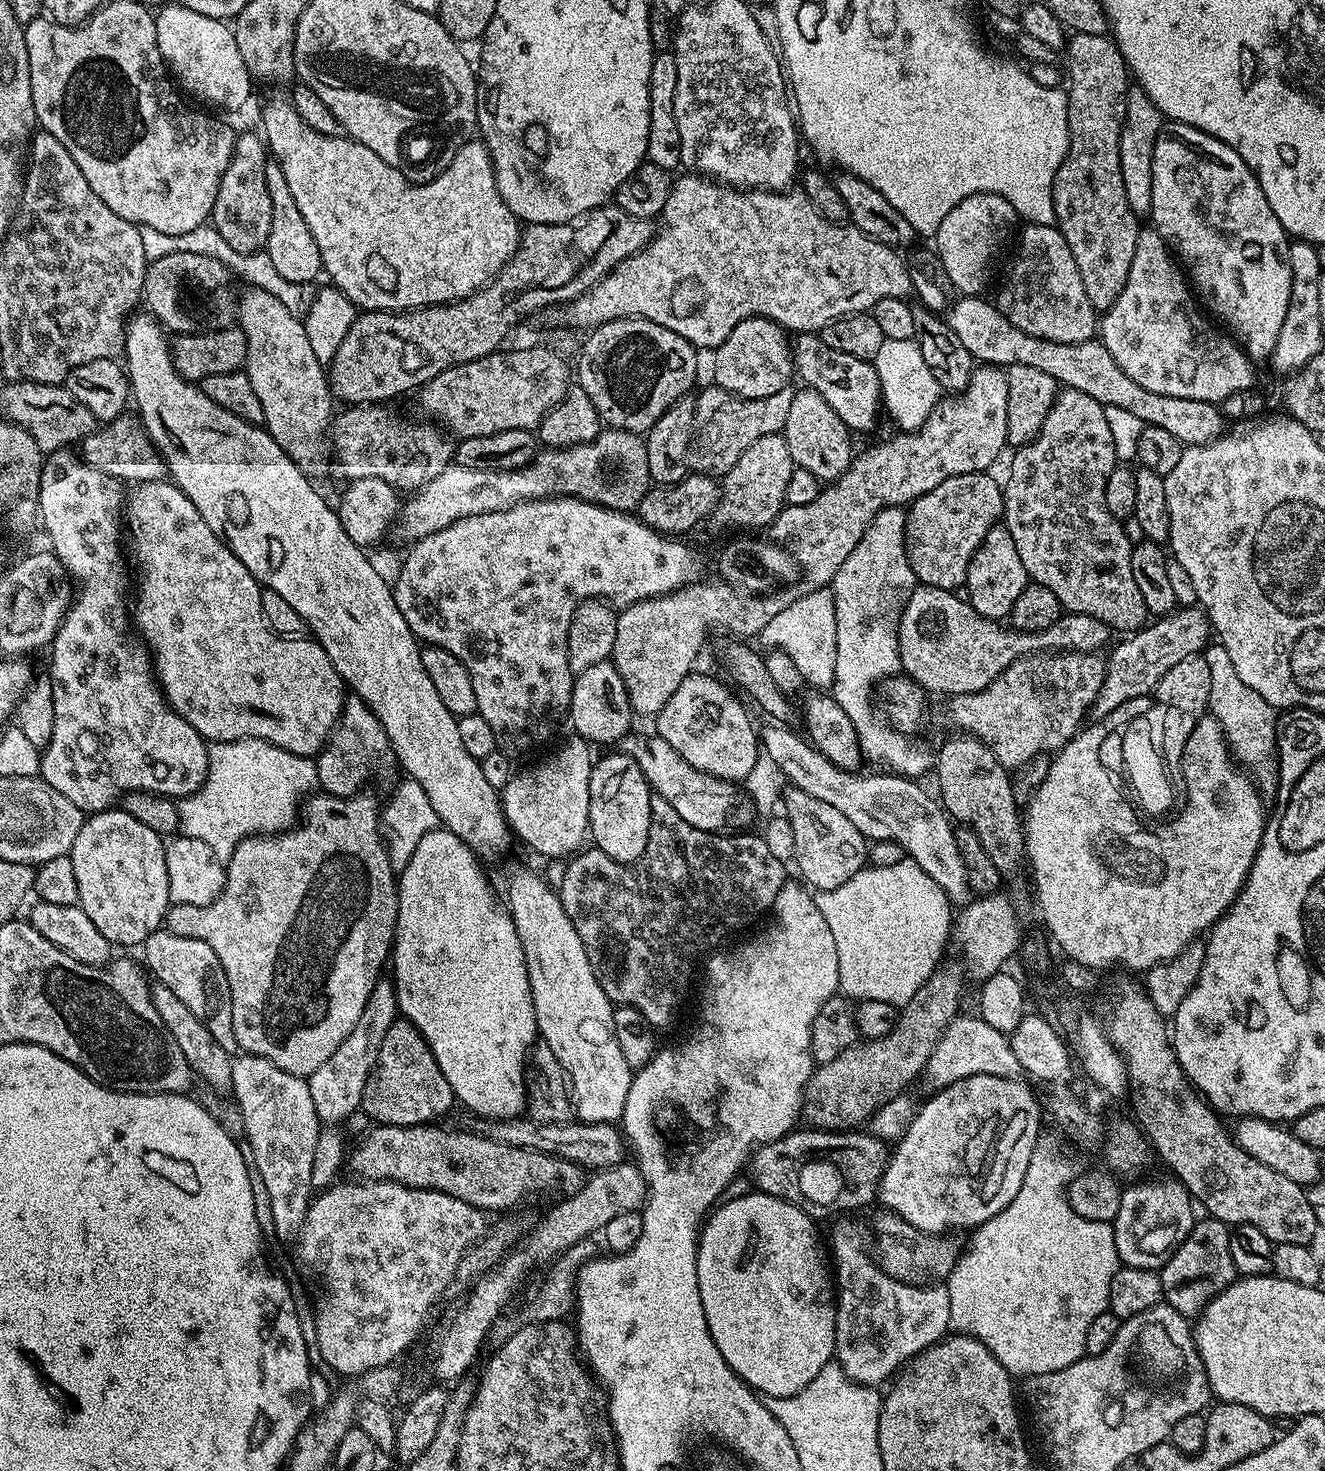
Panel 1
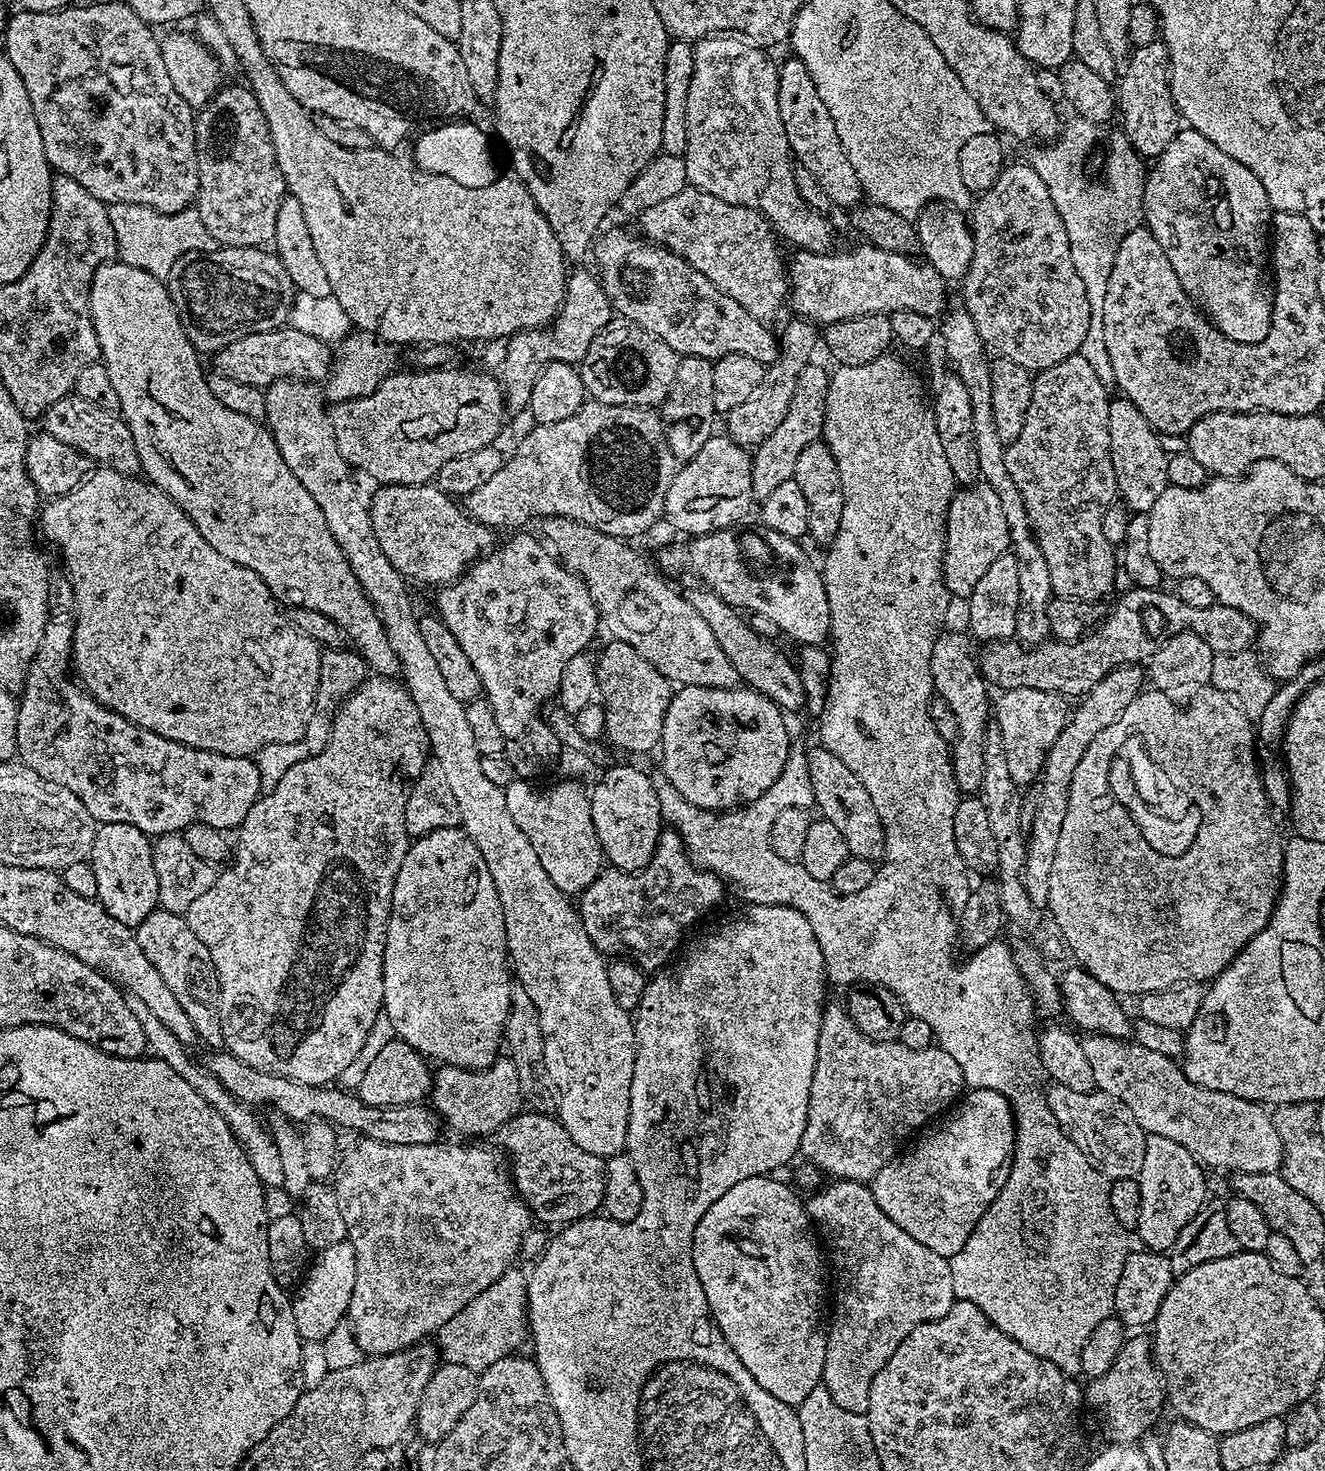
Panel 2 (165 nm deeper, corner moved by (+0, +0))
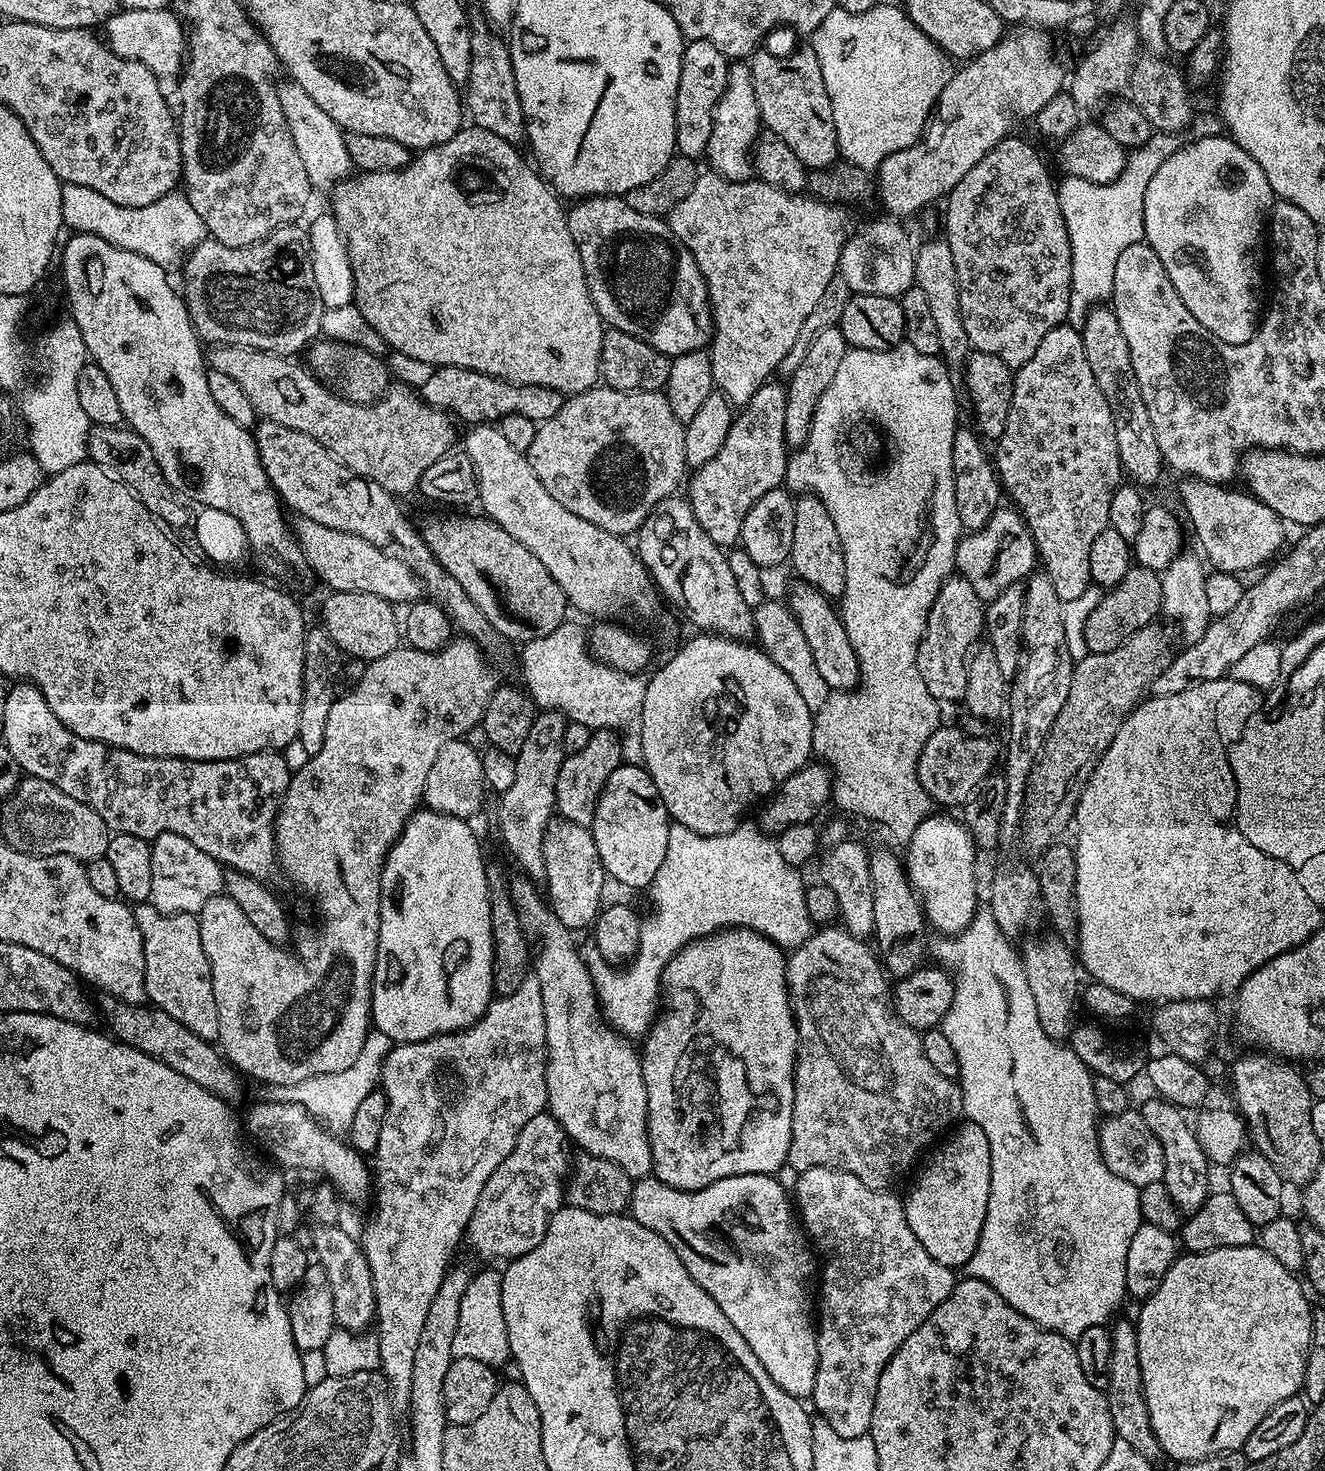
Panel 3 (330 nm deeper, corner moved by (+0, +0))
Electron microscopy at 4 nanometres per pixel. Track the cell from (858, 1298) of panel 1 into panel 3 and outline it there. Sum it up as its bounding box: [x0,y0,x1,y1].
[794,1166,958,1438]

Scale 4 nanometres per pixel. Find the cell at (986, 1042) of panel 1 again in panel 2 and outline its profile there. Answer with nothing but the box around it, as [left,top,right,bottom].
[1046,1084,1146,1180]

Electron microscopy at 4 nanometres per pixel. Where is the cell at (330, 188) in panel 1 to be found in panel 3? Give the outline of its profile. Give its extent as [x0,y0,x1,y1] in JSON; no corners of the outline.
[330,126,606,397]

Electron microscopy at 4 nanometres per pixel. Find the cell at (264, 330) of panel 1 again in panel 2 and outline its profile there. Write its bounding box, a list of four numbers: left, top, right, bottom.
[264,380,636,1156]

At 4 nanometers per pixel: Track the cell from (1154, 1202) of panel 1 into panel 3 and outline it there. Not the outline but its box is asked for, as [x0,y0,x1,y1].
[1138,1099,1210,1213]

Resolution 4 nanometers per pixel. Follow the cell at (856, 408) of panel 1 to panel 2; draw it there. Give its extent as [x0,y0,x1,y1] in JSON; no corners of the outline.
[590,228,780,366]

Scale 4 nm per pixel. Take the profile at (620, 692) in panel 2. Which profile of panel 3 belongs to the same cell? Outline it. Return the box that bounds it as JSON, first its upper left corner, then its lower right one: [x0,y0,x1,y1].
[556,730,622,826]

